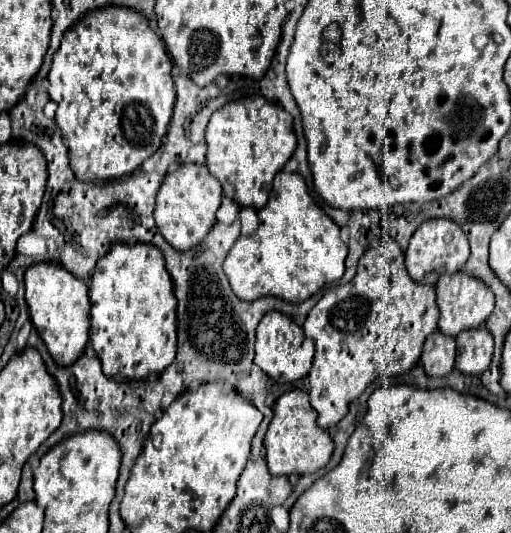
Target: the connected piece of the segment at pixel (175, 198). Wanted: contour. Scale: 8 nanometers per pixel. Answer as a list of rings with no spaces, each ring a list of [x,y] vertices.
[[[182,164],[178,170],[168,174],[158,190],[156,206],[154,206],[154,220],[158,232],[166,238],[166,242],[184,252],[198,246],[210,228],[216,222],[216,212],[220,208],[222,188],[218,180],[206,170],[206,166],[198,164]]]

